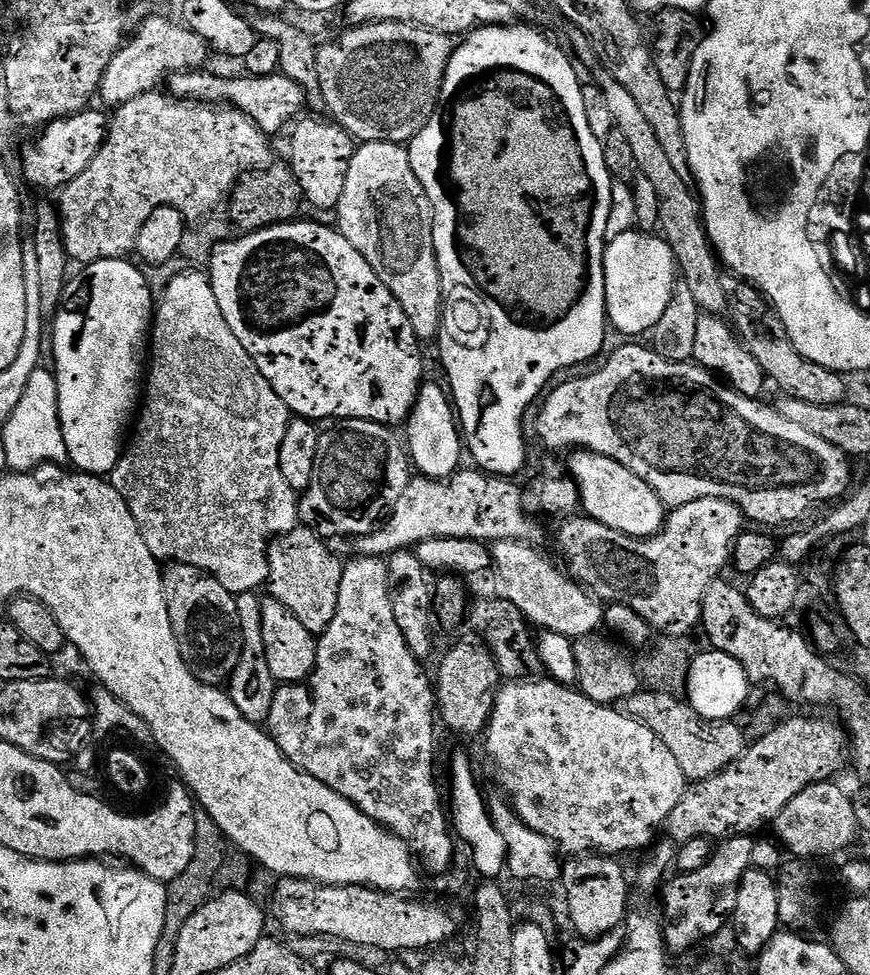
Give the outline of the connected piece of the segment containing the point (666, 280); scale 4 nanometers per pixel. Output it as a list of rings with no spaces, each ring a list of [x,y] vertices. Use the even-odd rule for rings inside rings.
[[[633,230],[618,238],[608,240],[604,249],[604,277],[606,278],[606,302],[608,303],[608,319],[611,327],[617,328],[624,338],[640,338],[640,335],[651,333],[656,327],[658,318],[666,314],[666,306],[670,306],[670,298],[678,283],[678,265],[676,255],[663,235]]]

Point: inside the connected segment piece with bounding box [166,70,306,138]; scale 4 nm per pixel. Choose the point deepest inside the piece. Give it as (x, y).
(271, 102)

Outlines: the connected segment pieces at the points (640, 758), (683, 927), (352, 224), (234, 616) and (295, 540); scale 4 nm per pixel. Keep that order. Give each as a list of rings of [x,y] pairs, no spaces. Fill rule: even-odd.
[[[525,678],[505,683],[496,694],[496,705],[491,718],[488,719],[487,740],[488,756],[492,759],[493,766],[496,767],[496,776],[500,779],[501,786],[504,787],[503,795],[510,801],[515,812],[520,815],[522,822],[526,822],[530,830],[550,838],[561,853],[603,854],[609,858],[616,858],[621,855],[619,852],[636,852],[643,844],[651,845],[656,827],[659,824],[660,827],[667,825],[668,816],[674,810],[674,806],[678,806],[686,787],[682,766],[678,766],[678,761],[674,759],[674,754],[670,754],[666,742],[662,742],[662,738],[658,738],[658,734],[654,734],[650,726],[630,718],[625,712],[615,707],[594,702],[575,687],[558,684],[551,678]]]
[[[751,835],[729,836],[713,847],[710,862],[706,862],[702,870],[673,875],[663,885],[662,916],[666,921],[664,943],[669,953],[690,953],[705,940],[717,936],[729,923],[734,914],[734,906],[738,906],[738,890],[742,886],[742,878],[753,868],[755,845],[756,840]]]
[[[389,140],[361,143],[350,158],[346,186],[334,216],[340,219],[338,230],[346,242],[370,262],[374,274],[398,298],[416,337],[422,342],[435,341],[444,322],[444,291],[434,250],[432,207],[410,166],[407,147]]]
[[[169,563],[163,569],[164,593],[166,606],[170,614],[170,626],[174,626],[174,634],[178,642],[178,650],[186,662],[186,666],[204,684],[213,686],[227,685],[228,679],[238,666],[238,658],[242,658],[242,622],[238,618],[236,596],[215,580],[209,572],[203,572],[198,566]]]
[[[297,526],[284,536],[277,536],[268,546],[268,582],[271,599],[282,602],[306,630],[325,632],[334,622],[338,610],[338,594],[342,586],[345,561],[327,548],[321,536],[311,528]]]

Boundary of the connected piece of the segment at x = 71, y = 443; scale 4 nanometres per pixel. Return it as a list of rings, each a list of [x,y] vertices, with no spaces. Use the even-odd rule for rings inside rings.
[[[128,258],[119,260],[99,260],[93,264],[81,267],[80,273],[73,275],[64,287],[64,293],[60,299],[60,308],[50,324],[50,344],[52,340],[52,356],[56,359],[54,371],[56,385],[58,386],[58,414],[62,426],[62,438],[66,442],[68,459],[73,469],[88,473],[89,476],[107,477],[115,470],[120,455],[126,450],[126,433],[133,423],[138,412],[138,405],[142,400],[142,377],[146,372],[146,357],[150,352],[150,329],[154,319],[154,293],[148,288],[148,277],[139,268],[132,265]]]

